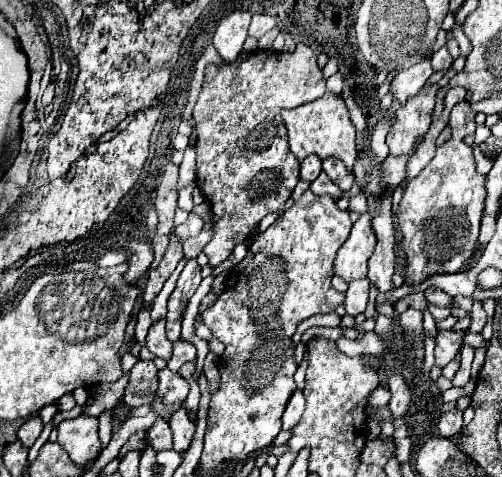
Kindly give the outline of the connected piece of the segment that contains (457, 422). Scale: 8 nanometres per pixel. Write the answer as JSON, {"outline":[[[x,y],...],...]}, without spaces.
{"outline":[[[453,409],[453,411],[443,413],[439,417],[439,423],[437,423],[437,429],[439,429],[441,437],[447,437],[447,439],[459,435],[461,427],[463,427],[463,415],[461,415],[459,409]]]}

